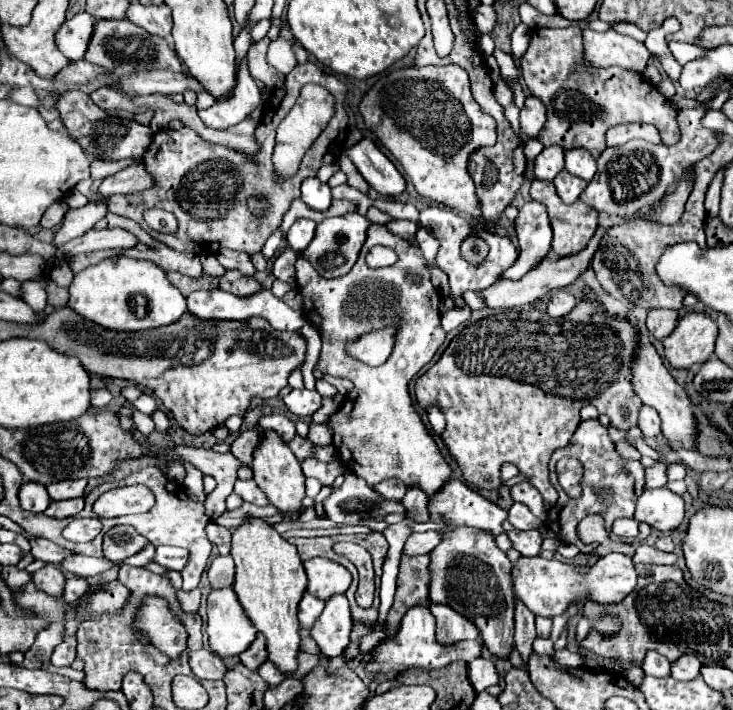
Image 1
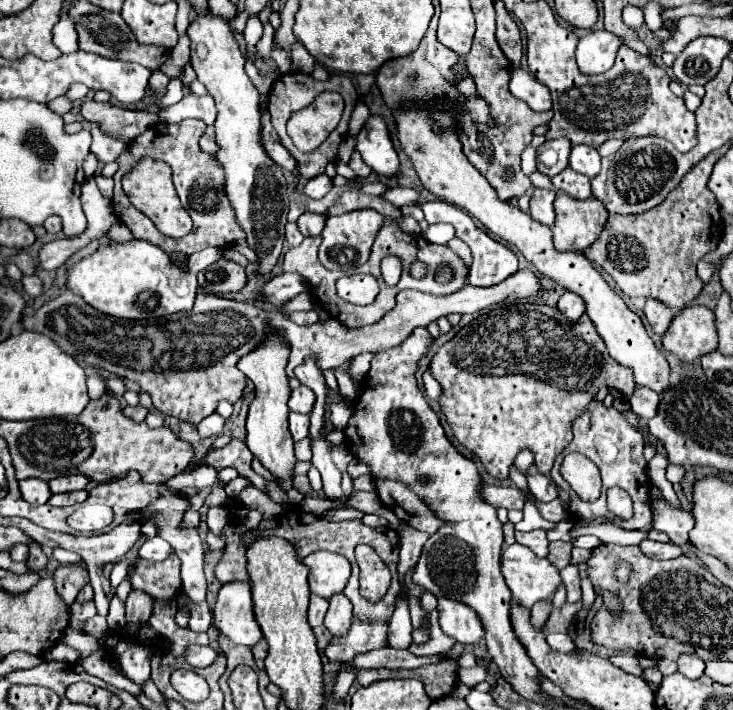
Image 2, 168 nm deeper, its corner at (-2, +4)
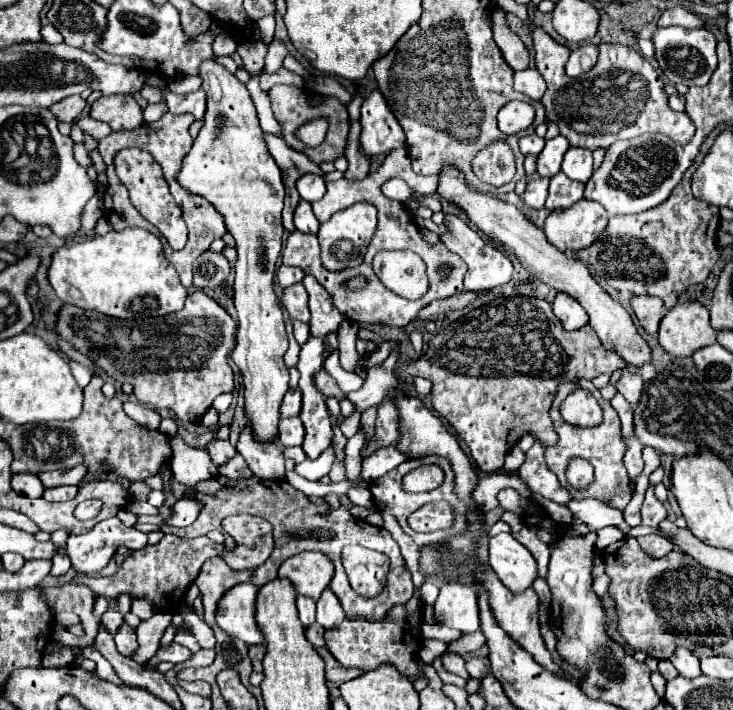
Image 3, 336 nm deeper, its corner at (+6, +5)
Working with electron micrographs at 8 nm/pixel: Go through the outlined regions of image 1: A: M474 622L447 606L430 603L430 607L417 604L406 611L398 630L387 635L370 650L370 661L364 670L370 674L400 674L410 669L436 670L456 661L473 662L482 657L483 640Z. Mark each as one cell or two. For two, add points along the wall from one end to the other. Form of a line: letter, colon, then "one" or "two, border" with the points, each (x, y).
A: two, border (429, 607), (434, 618), (434, 638), (439, 643), (449, 645), (479, 637)

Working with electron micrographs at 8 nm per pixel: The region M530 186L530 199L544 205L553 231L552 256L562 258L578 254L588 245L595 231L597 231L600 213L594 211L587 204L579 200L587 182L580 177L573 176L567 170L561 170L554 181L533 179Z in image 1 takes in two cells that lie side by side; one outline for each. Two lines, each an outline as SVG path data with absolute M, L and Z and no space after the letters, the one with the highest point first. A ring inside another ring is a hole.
M561 170L554 178L554 186L556 193L564 204L572 204L579 199L584 189L587 187L587 182L580 177L573 176L567 170Z
M533 179L530 186L530 199L544 205L553 231L552 256L562 258L578 254L588 245L595 231L597 231L600 213L594 211L579 199L572 204L564 204L556 193L553 181Z

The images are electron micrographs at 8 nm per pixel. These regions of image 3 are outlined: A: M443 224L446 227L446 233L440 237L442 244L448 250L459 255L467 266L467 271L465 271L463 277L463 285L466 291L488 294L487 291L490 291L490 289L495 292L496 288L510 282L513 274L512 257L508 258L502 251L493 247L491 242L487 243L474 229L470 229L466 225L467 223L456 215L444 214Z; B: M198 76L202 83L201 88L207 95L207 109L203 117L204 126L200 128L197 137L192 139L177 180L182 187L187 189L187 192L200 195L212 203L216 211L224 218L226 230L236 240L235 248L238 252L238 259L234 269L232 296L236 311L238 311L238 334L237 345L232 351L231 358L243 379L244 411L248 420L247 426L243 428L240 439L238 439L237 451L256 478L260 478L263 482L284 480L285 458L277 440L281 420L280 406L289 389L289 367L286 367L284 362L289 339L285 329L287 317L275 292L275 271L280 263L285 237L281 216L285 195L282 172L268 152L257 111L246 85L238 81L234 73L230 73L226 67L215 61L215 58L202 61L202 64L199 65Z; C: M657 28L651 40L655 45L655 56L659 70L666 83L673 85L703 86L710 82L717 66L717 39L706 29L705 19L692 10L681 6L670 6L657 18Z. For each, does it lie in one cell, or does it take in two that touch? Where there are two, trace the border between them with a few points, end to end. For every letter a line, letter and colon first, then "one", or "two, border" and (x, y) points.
A: one
B: two, border (248, 425), (251, 435), (258, 442), (276, 442)
C: two, border (704, 26), (687, 28), (672, 25), (657, 28)

